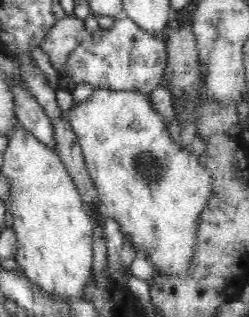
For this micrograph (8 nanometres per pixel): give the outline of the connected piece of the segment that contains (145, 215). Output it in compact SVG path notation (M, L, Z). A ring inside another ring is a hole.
M94 90L87 100L73 105L65 114L82 147L87 171L97 189L99 201L105 205L107 216L115 219L120 225L123 241L129 240L135 246L135 251L139 248L145 250L152 265L155 264L161 272L171 272L171 275L183 275L189 267L190 259L196 248L196 223L198 215L201 215L201 210L206 207L206 203L214 197L210 189L212 186L212 175L206 171L206 167L200 162L199 155L195 155L188 147L181 147L176 142L177 136L170 135L164 118L151 106L149 94L140 93L140 91Z

